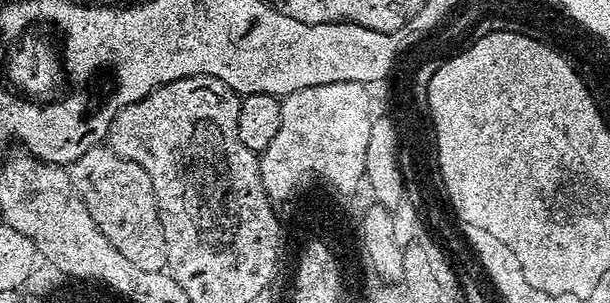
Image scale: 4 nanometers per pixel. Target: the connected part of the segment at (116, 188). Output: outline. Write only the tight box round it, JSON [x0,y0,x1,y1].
[68,147,166,271]

